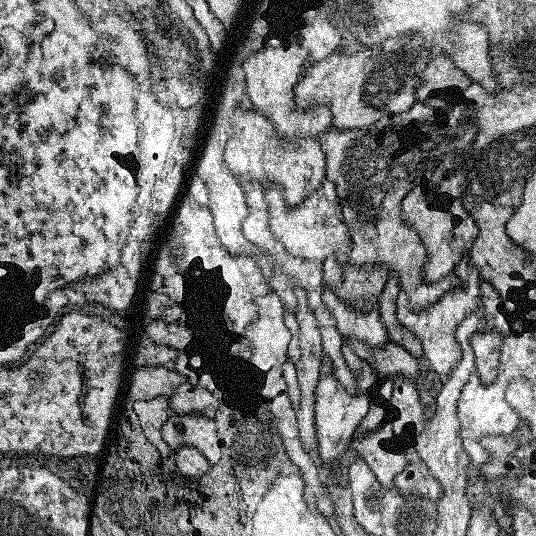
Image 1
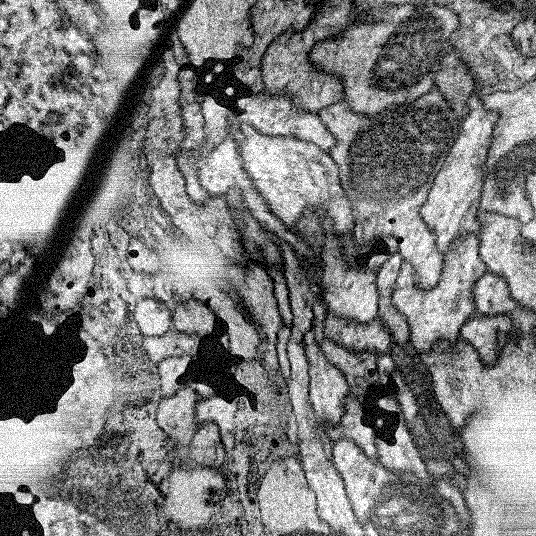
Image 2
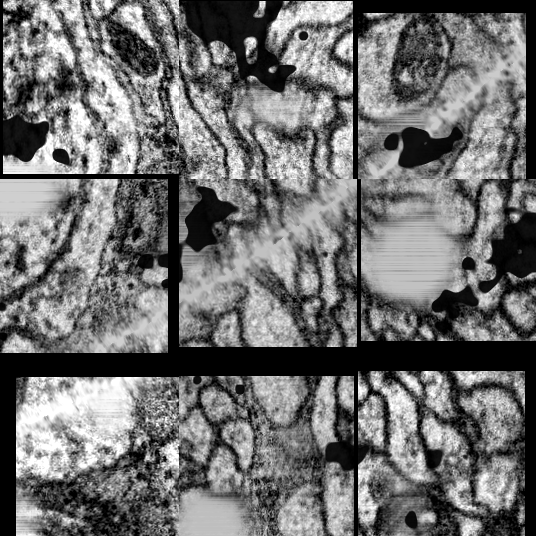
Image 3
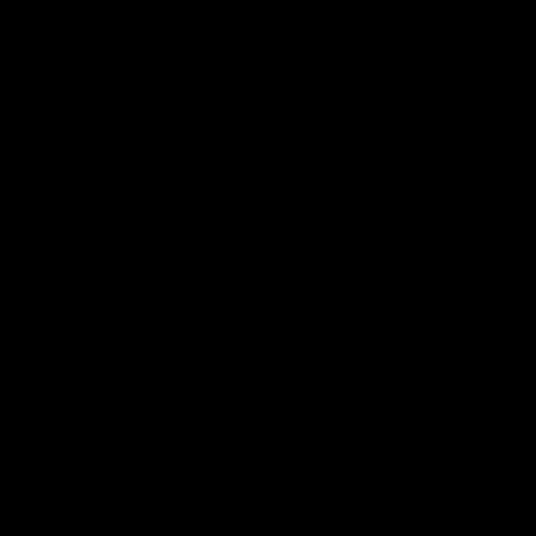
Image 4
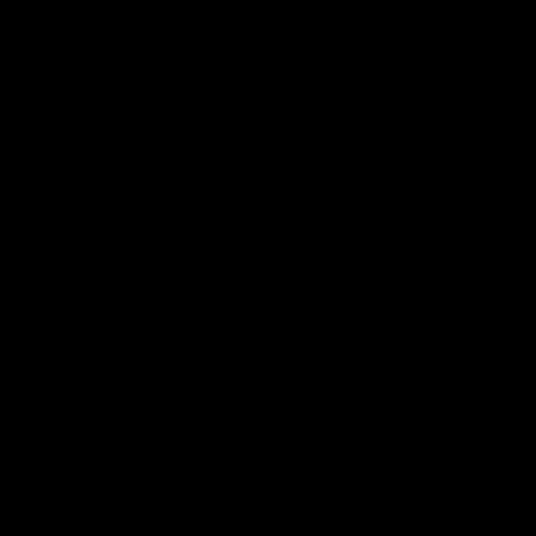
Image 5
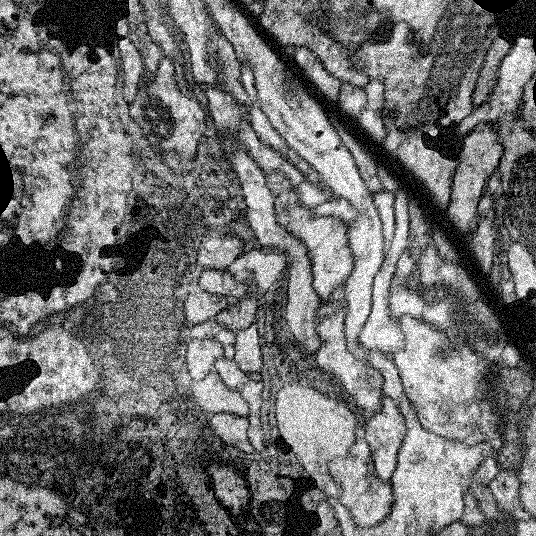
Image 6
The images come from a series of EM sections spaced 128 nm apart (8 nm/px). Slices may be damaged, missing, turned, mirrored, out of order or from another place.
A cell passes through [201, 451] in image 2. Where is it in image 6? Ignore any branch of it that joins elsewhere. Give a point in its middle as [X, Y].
[233, 430]

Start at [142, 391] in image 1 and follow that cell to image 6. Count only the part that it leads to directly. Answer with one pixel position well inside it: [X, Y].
[201, 354]

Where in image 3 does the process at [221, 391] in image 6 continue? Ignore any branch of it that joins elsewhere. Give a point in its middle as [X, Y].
[194, 439]

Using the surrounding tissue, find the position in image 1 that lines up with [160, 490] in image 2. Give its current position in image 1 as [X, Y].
[146, 486]

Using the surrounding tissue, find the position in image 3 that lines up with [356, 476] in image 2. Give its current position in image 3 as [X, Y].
[364, 502]

